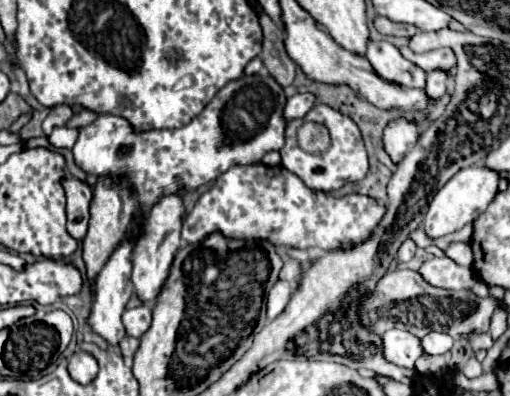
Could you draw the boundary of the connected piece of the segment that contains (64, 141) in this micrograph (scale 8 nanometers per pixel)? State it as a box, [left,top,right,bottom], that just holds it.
[48,127,78,149]

